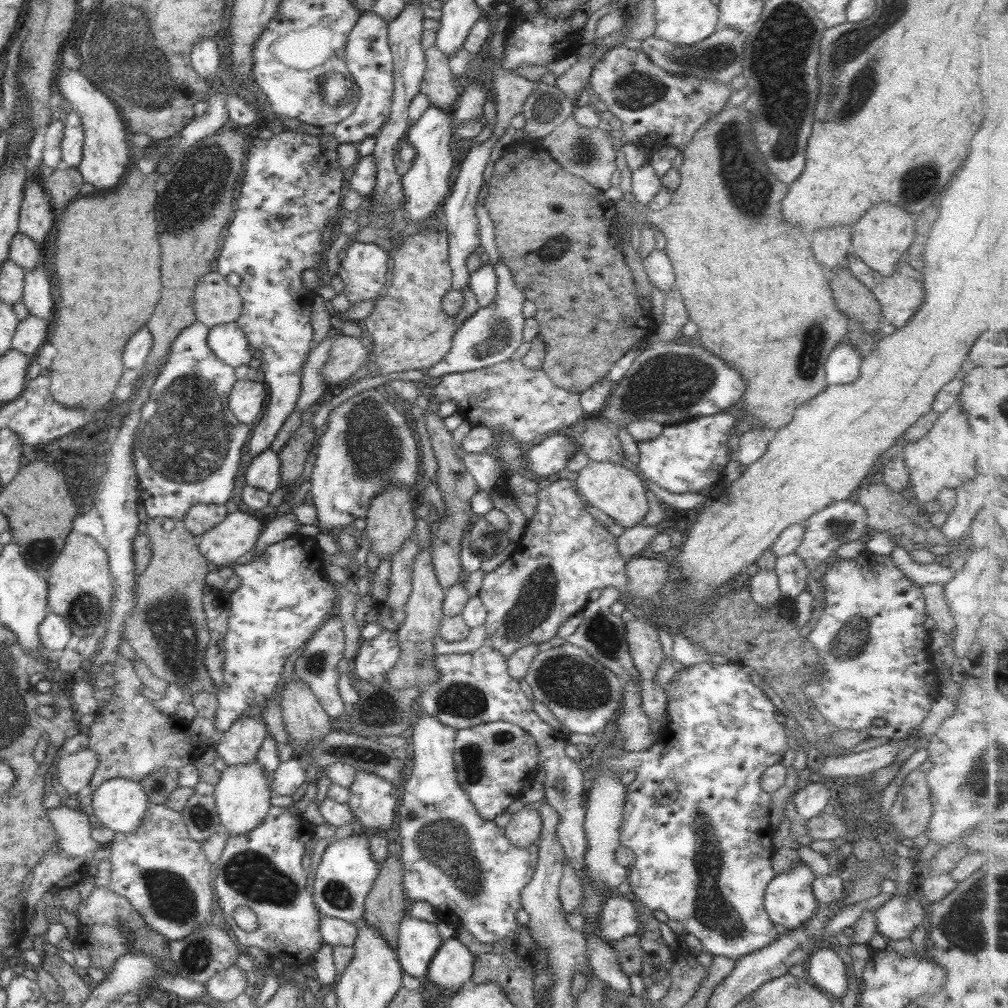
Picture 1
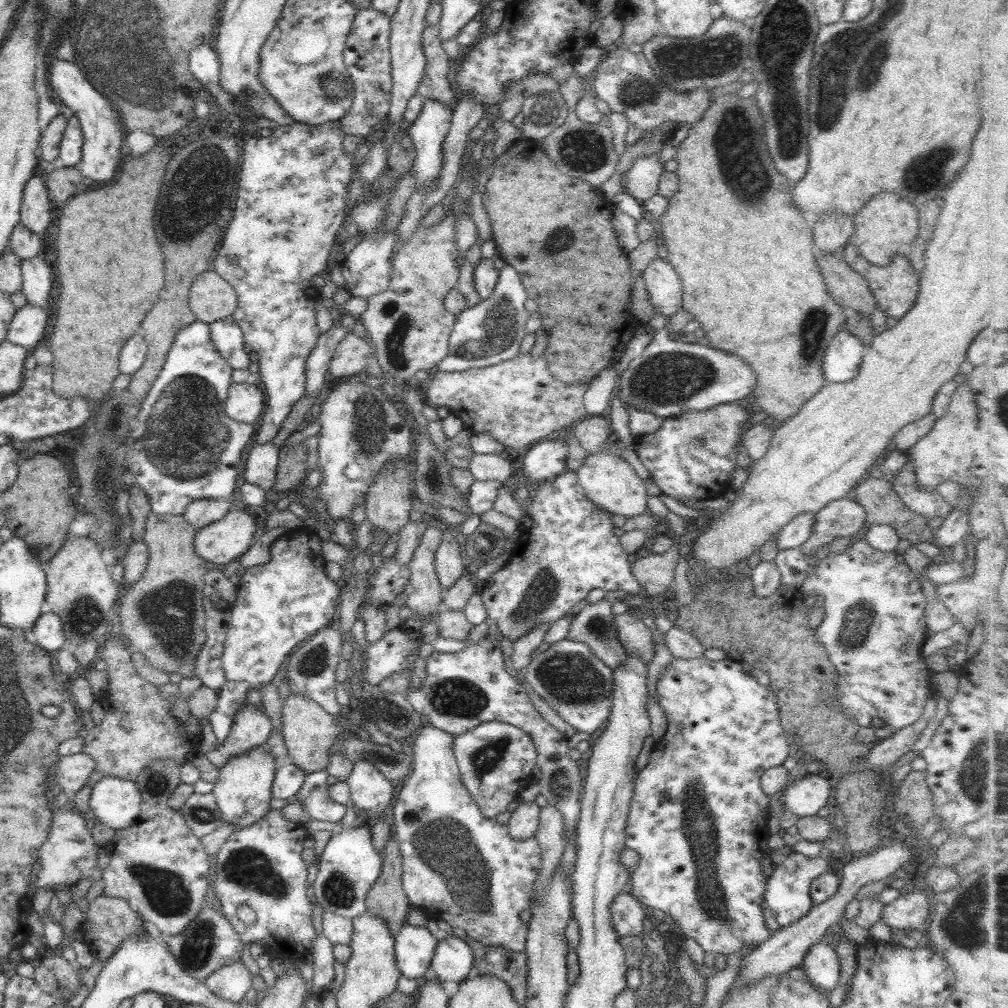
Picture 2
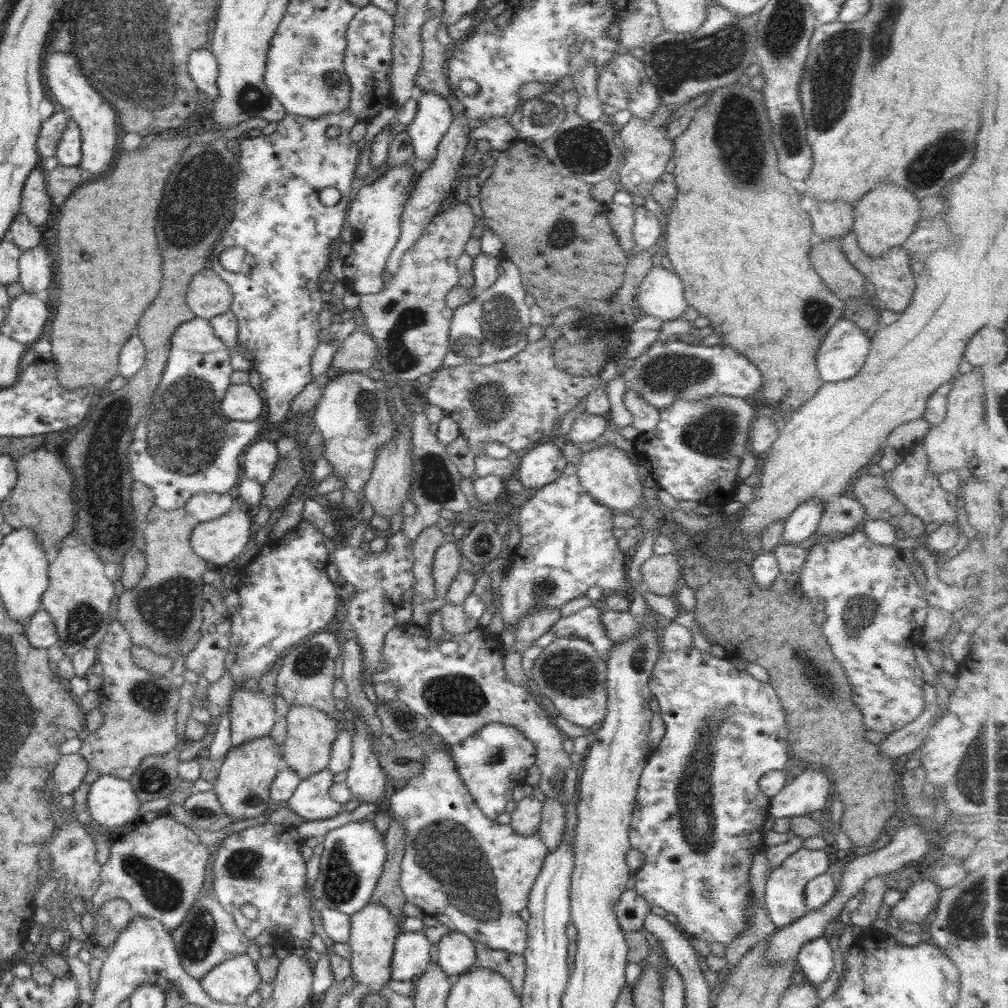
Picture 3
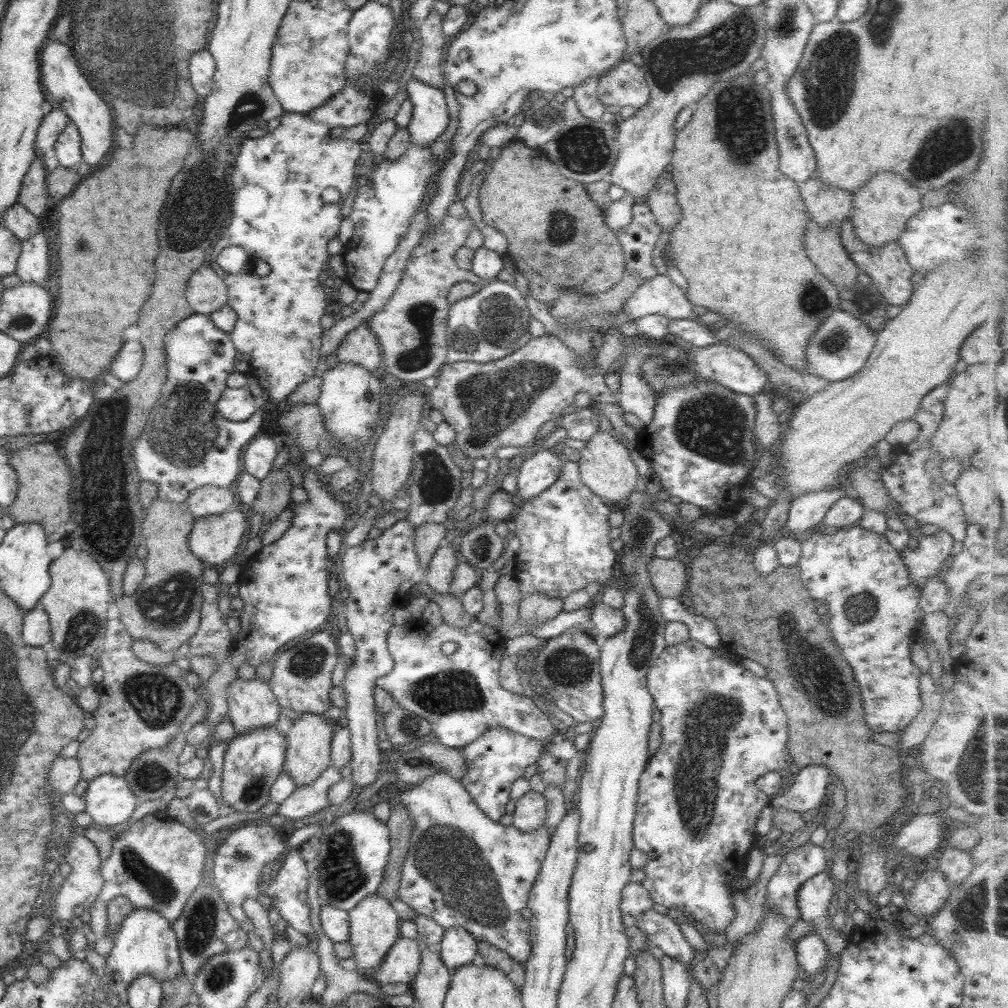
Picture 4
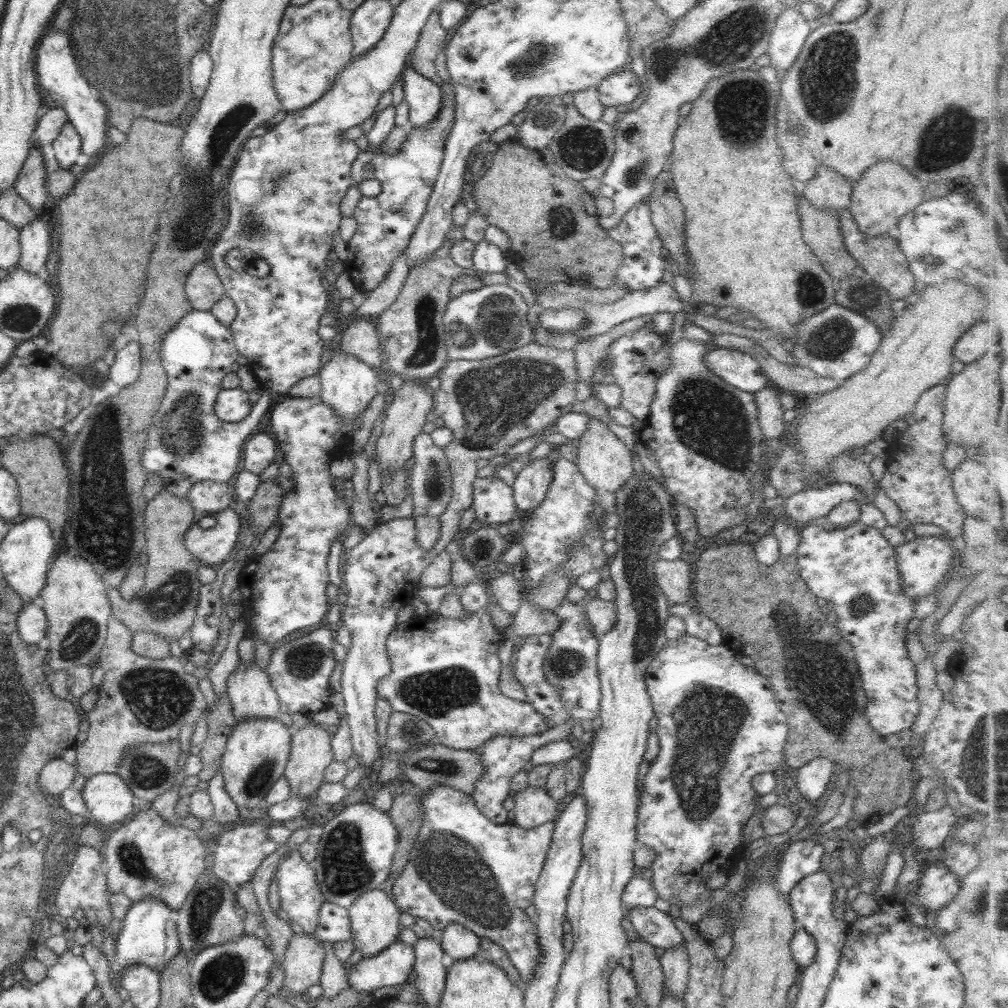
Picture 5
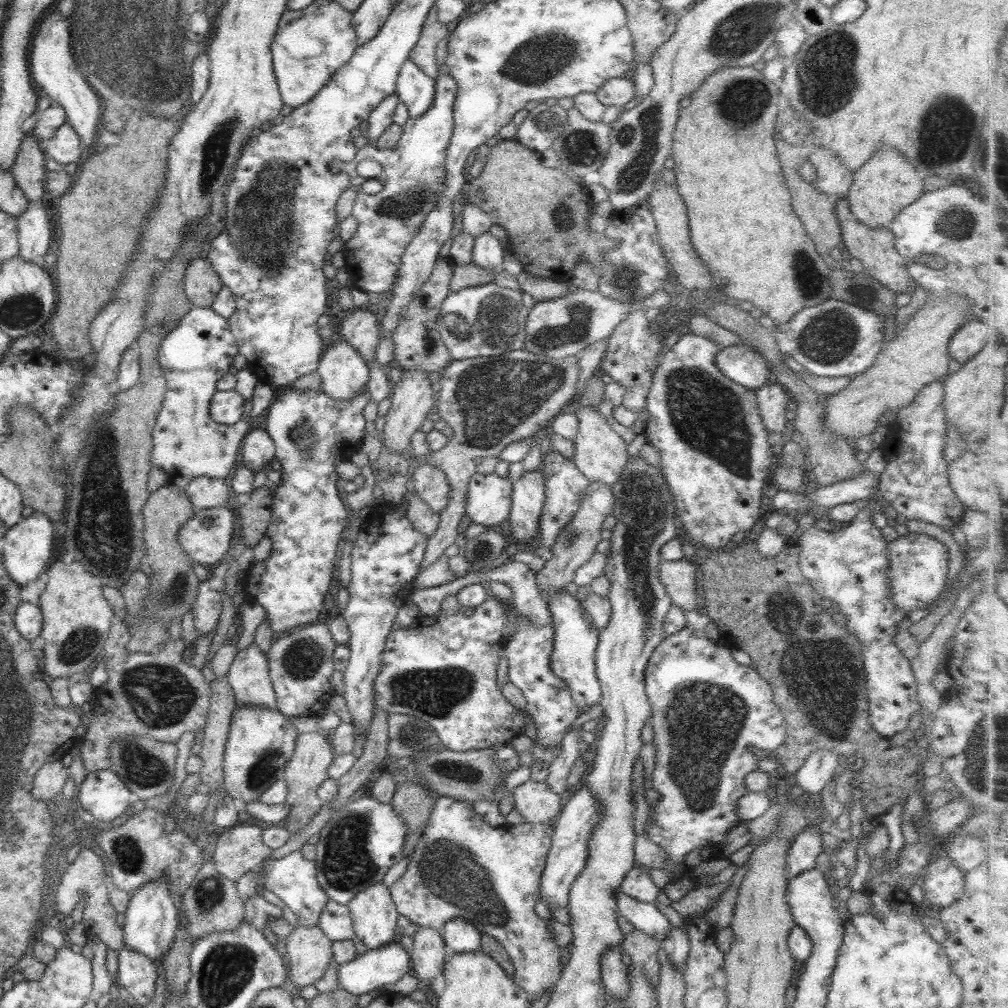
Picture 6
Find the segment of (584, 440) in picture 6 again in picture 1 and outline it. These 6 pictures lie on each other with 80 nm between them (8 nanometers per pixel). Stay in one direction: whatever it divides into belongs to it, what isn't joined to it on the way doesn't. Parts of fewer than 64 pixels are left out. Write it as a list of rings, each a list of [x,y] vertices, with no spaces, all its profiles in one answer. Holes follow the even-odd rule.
[[[592,460],[578,471],[578,477],[575,480],[580,496],[588,504],[611,516],[625,529],[638,525],[649,511],[648,492],[642,482],[641,476],[635,468],[630,467],[627,463]]]

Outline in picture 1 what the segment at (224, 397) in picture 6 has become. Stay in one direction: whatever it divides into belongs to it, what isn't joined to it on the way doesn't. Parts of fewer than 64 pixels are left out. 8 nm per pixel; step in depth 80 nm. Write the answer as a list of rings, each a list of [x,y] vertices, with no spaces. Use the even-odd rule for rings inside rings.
[[[237,380],[228,396],[229,409],[236,420],[244,424],[255,423],[268,397],[267,391],[263,382]]]

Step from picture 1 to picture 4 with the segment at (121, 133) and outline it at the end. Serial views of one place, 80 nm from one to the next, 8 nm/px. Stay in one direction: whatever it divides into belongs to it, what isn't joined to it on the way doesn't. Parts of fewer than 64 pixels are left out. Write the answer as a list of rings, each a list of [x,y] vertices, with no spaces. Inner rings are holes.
[[[52,40],[40,53],[41,85],[47,97],[68,116],[80,132],[83,161],[90,166],[98,166],[110,152],[114,143],[114,112],[109,104],[92,88],[86,76],[80,72],[76,59],[68,45]]]

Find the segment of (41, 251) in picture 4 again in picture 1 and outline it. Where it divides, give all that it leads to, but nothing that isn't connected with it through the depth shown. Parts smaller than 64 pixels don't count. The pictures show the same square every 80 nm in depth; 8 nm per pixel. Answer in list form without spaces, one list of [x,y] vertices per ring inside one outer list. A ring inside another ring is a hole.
[[[42,268],[26,270],[24,273],[23,301],[30,315],[39,316],[45,321],[54,312],[54,302],[50,294],[48,275]]]

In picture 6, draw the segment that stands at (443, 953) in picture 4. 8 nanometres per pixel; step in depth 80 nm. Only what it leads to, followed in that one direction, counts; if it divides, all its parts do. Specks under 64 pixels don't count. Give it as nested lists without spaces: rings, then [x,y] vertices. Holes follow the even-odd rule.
[[[464,919],[447,920],[441,935],[453,953],[478,951],[481,947],[481,932]]]

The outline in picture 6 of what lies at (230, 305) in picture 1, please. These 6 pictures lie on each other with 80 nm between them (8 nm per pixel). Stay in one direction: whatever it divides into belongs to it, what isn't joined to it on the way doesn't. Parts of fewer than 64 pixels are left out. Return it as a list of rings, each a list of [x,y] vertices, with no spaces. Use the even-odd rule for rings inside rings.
[[[192,258],[185,271],[184,295],[199,307],[211,307],[223,288],[220,277],[207,260]]]

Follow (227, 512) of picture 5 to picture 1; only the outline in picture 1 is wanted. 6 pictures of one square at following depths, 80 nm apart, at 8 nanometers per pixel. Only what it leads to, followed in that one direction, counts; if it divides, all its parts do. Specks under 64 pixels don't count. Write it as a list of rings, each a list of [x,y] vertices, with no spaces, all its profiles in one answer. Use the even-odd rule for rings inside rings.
[[[241,508],[228,513],[220,524],[198,536],[197,547],[204,558],[222,569],[253,550],[260,530],[258,519]]]

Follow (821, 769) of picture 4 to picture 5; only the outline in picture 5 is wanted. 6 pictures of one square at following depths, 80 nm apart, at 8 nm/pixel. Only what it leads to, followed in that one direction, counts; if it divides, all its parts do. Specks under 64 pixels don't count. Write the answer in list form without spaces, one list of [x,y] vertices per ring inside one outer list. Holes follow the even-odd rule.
[[[816,757],[809,760],[798,769],[796,774],[796,786],[799,793],[806,800],[818,800],[831,782],[831,776],[835,776],[837,766],[826,757]]]

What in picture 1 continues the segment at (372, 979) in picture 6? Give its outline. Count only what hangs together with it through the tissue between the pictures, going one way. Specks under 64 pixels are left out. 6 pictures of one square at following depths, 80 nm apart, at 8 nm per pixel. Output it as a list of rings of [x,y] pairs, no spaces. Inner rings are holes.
[[[408,906],[400,923],[396,950],[403,972],[425,978],[430,961],[443,940],[434,923],[412,917]]]

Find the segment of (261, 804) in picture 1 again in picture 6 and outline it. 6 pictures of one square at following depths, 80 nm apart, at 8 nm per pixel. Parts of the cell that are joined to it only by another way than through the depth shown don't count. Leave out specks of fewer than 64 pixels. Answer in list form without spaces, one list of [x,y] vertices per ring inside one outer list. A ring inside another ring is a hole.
[[[238,705],[233,710],[229,726],[229,736],[224,752],[223,777],[227,794],[232,798],[241,798],[246,803],[259,800],[259,796],[268,790],[277,780],[283,778],[288,761],[292,758],[299,732],[278,709]]]

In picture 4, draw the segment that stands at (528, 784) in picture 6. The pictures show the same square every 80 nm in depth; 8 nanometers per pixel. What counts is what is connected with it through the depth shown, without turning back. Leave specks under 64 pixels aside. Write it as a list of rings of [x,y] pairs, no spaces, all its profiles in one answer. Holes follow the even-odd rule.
[[[528,791],[516,799],[512,826],[524,832],[535,831],[545,823],[546,799],[542,793]]]

